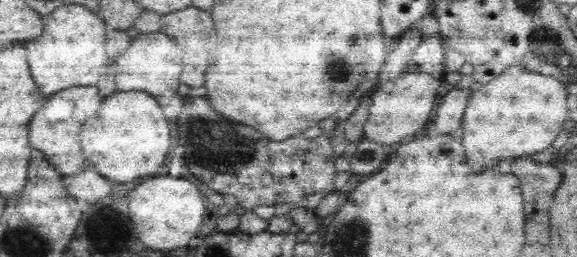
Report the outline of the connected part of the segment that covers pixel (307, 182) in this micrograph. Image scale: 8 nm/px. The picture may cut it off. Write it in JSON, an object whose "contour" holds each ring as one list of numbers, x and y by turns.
{"contour":[[203,98,185,100,177,116,178,136,185,149,187,168,198,184,207,184,222,195,233,194,247,211,256,206,291,202,300,208,315,210,335,187,334,144,328,136,305,139,301,134,283,141,271,141,249,126,235,124,219,116]]}

